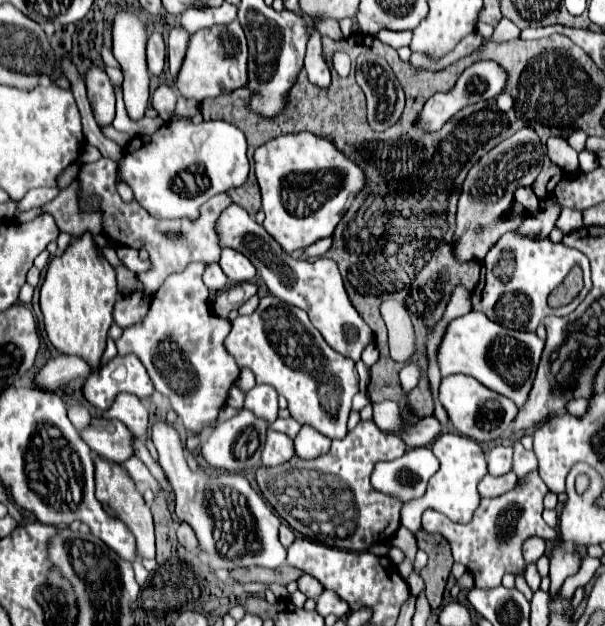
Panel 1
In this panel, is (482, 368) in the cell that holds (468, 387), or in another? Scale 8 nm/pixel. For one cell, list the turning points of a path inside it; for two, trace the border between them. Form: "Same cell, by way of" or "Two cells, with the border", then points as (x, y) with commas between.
Two cells, with the border (442, 377), (452, 376), (453, 374), (472, 376), (479, 380), (481, 384), (493, 390), (493, 392), (498, 392), (512, 400), (518, 409)

